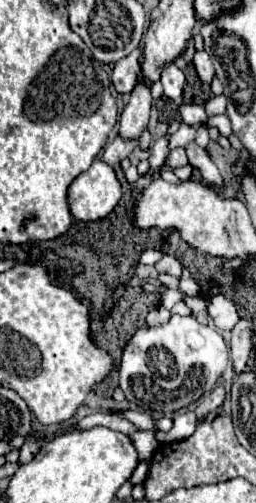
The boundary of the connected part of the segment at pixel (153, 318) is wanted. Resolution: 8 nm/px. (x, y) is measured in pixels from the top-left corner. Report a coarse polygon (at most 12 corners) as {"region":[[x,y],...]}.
{"region":[[155,307],[147,315],[149,325],[161,325],[171,318],[169,309]]}

